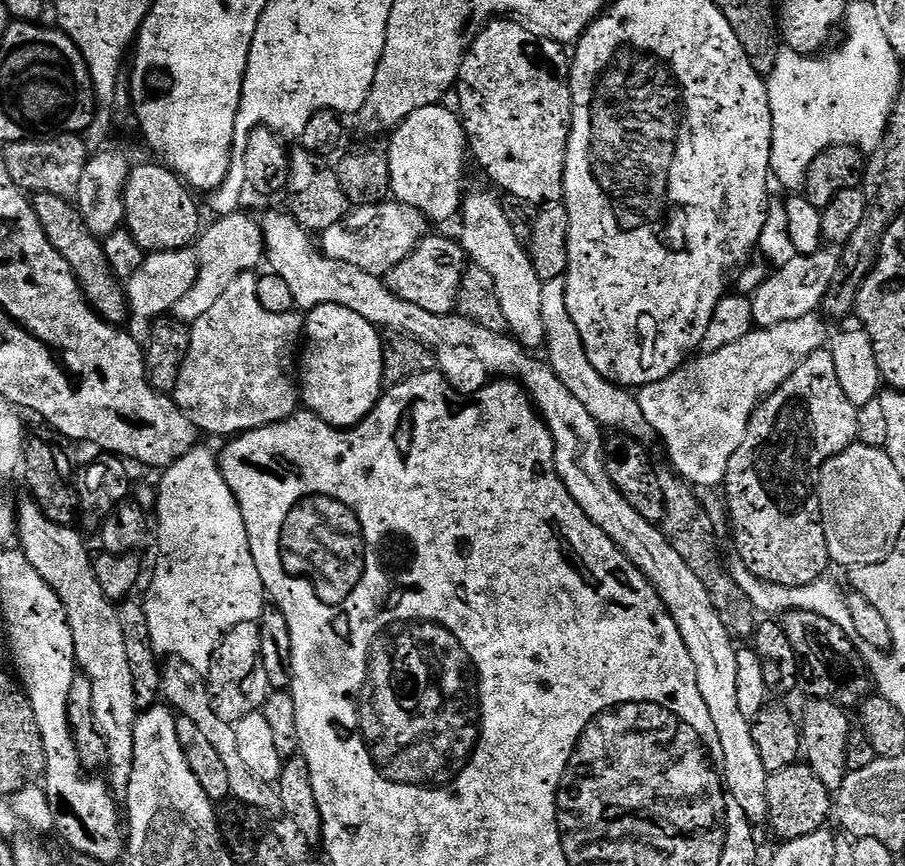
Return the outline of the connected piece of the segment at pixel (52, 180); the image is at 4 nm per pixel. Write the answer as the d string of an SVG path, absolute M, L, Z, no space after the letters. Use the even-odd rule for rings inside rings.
M65 134L14 142L3 149L2 158L6 162L6 170L10 170L10 178L14 178L16 185L25 193L45 192L72 198L82 182L82 172L86 170L90 159L90 149L83 135Z

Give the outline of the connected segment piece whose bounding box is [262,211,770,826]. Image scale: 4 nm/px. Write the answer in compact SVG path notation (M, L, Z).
M287 211L284 212L268 212L262 216L264 246L267 263L272 263L271 271L282 277L286 286L290 286L292 303L297 309L311 310L323 304L346 306L346 310L354 310L358 314L362 314L362 318L366 318L366 322L376 325L381 330L389 328L389 333L413 336L417 342L426 345L436 353L436 362L441 375L447 378L452 388L464 396L472 396L494 379L515 378L524 386L525 391L532 399L532 403L535 404L537 412L545 419L551 436L555 439L555 466L563 484L570 490L571 497L578 502L583 513L627 554L630 562L634 562L634 566L638 566L642 570L642 574L646 574L646 578L658 590L665 606L670 610L670 618L674 618L674 622L678 626L678 634L682 634L682 638L686 642L686 650L690 650L690 662L694 662L696 667L698 690L706 702L706 710L710 710L710 719L714 721L714 730L718 730L718 742L722 742L726 786L730 790L730 794L734 794L734 802L738 802L738 806L742 806L748 821L756 826L759 826L760 823L763 825L768 819L766 786L770 773L766 770L766 766L762 766L762 757L758 755L758 746L754 746L752 721L748 720L738 707L737 645L734 643L734 638L726 630L714 602L710 602L710 590L706 590L706 586L702 586L698 574L694 574L694 570L690 570L690 566L686 566L686 558L682 558L678 554L678 550L674 550L674 546L666 538L663 529L657 524L650 523L648 519L638 513L638 510L630 506L630 502L626 501L625 496L617 489L611 469L607 469L603 427L586 410L586 406L579 402L574 394L570 393L566 384L558 378L558 374L553 370L551 364L541 357L540 359L536 357L539 355L525 348L514 336L509 333L487 330L475 320L468 319L459 312L446 315L430 314L430 310L422 310L422 306L414 306L414 302L399 300L388 289L387 283L381 277L366 274L366 270L358 270L358 266L350 266L346 262L325 256L314 243L313 233L306 231L296 221L295 216Z

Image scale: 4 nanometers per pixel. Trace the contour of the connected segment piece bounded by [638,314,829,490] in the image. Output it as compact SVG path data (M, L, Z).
M813 314L794 322L756 328L746 338L717 352L697 355L665 380L639 389L644 417L653 433L664 439L672 459L671 467L697 489L719 489L726 478L730 458L734 458L734 450L746 438L756 408L810 354L821 351L829 343L827 323L823 315Z

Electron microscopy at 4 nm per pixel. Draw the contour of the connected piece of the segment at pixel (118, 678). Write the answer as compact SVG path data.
M35 502L19 505L16 513L16 531L18 533L19 551L26 554L26 558L42 578L56 591L62 606L68 615L68 625L74 634L74 650L77 665L83 675L88 676L94 686L94 716L106 738L108 747L108 763L106 765L107 783L113 793L127 793L130 786L130 776L134 766L134 726L138 709L134 694L134 678L130 675L130 658L126 654L126 638L122 638L122 622L117 605L109 600L95 573L93 553L88 553L82 537L76 533L77 529L54 522L46 516L40 505Z

